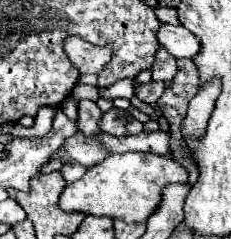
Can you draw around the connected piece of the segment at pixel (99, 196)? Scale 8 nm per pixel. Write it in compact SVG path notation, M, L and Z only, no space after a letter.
M112 153L104 161L90 167L82 179L66 185L60 195L62 211L78 211L86 215L106 215L112 219L122 219L126 223L146 221L150 213L160 203L162 187L166 183L184 183L188 181L188 171L176 163L170 155L156 153Z

